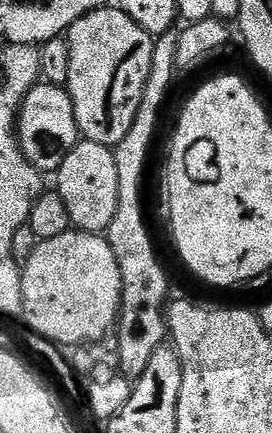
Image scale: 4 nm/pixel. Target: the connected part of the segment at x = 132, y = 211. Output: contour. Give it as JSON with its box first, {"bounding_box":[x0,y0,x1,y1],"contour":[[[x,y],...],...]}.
{"bounding_box":[107,32,179,381],"contour":[[[179,32],[163,33],[155,38],[152,47],[152,70],[150,79],[146,83],[146,91],[142,95],[142,107],[138,107],[138,115],[134,119],[134,127],[122,139],[120,145],[115,146],[116,162],[118,163],[118,211],[114,211],[114,223],[110,223],[107,239],[114,251],[114,259],[118,259],[118,267],[122,271],[122,299],[120,300],[120,315],[114,326],[116,337],[116,361],[119,376],[135,381],[146,372],[154,351],[165,348],[166,338],[169,336],[168,322],[166,320],[166,306],[169,304],[168,277],[164,274],[164,265],[152,246],[152,237],[148,234],[148,225],[144,222],[144,205],[140,202],[140,188],[144,185],[144,164],[148,161],[148,152],[152,149],[152,136],[156,133],[156,124],[160,121],[160,108],[168,97],[168,88],[172,85],[172,73],[176,69],[176,56],[178,55]]]}

